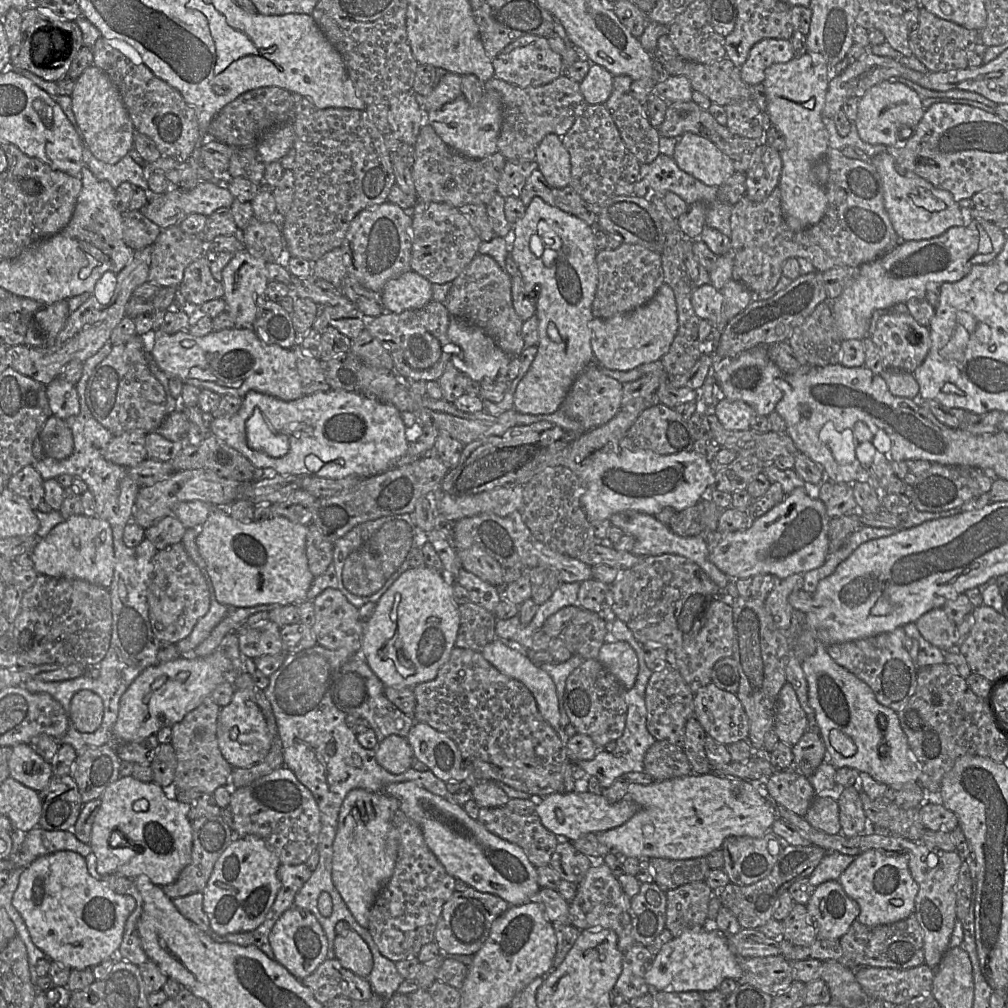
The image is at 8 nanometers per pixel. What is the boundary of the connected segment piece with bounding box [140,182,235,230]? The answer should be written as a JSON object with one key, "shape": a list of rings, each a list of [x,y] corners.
{"shape":[[[202,182],[190,190],[171,187],[161,195],[151,195],[141,213],[162,230],[178,226],[191,214],[210,216],[217,209],[229,208],[235,197],[217,182]]]}

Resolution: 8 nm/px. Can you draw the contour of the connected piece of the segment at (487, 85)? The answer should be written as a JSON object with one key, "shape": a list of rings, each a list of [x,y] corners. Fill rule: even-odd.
{"shape":[[[565,75],[559,76],[548,84],[526,88],[494,76],[484,82],[484,92],[487,91],[495,91],[499,95],[502,124],[497,141],[498,152],[507,161],[515,163],[534,162],[536,148],[542,139],[548,134],[563,137],[588,105],[581,93],[579,83]]]}

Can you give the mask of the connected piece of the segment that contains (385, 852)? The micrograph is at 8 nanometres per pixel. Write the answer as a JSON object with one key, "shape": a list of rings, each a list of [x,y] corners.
{"shape":[[[357,788],[348,793],[339,812],[333,842],[332,880],[354,918],[366,929],[370,909],[395,868],[399,832],[394,817],[398,811],[396,798]]]}

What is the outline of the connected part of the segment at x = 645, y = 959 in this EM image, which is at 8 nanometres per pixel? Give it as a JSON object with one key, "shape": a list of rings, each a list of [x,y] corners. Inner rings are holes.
{"shape":[[[633,944],[623,954],[622,971],[616,981],[615,991],[626,1001],[653,991],[645,980],[645,973],[653,959],[654,956],[643,944]]]}

